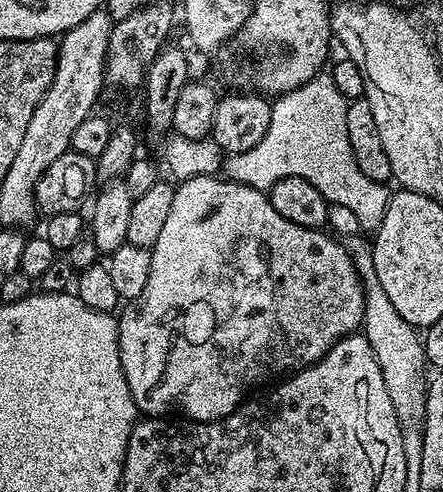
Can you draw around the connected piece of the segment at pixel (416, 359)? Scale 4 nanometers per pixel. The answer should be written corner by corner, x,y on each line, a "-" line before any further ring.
357,241
351,245
353,262
357,274
361,277
365,290
365,319
363,322
363,336
371,343
371,351
375,351
375,359
383,371
383,383
387,383
389,394
398,418
420,418
425,410
425,395
427,392
427,362
425,360
425,346
418,330
406,323
403,315
395,311
391,299
387,299
383,287
379,287
379,279
375,275
373,250
368,244

